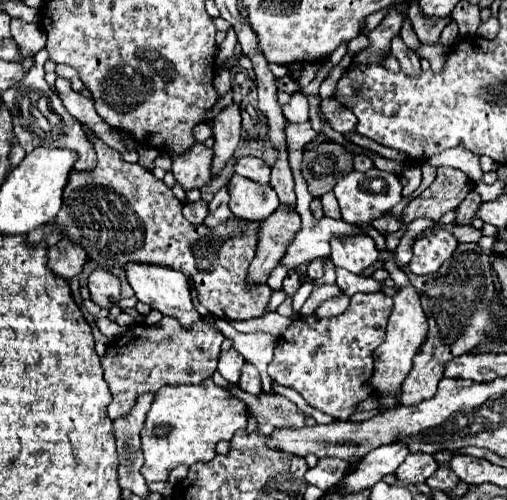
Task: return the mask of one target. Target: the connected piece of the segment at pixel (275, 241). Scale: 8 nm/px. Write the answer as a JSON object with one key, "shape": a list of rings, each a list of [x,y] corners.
{"shape":[[[279,205],[279,209],[261,223],[259,233],[257,233],[259,243],[257,243],[255,259],[249,265],[251,283],[267,281],[271,269],[285,255],[289,241],[293,241],[293,235],[297,235],[297,229],[301,229],[301,219],[299,219],[295,207],[285,209],[285,205]]]}

